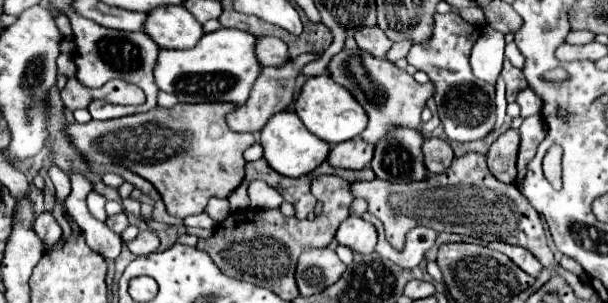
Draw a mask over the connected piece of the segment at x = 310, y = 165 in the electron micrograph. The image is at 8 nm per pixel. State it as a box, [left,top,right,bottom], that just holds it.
[261,110,331,178]

